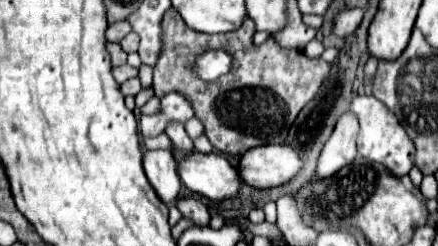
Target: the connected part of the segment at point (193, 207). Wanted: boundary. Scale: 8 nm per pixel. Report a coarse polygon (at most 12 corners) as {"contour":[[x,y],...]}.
{"contour":[[195,198],[177,200],[177,208],[197,226],[209,224],[209,210]]}

